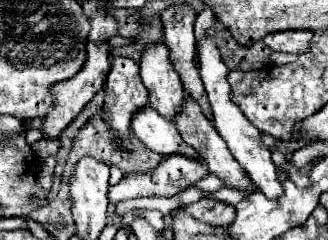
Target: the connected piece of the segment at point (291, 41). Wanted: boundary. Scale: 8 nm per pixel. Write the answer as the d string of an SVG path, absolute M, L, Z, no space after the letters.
M280 31L280 33L272 33L264 37L264 43L272 49L272 51L284 51L284 53L304 53L310 47L310 39L312 39L312 31Z

